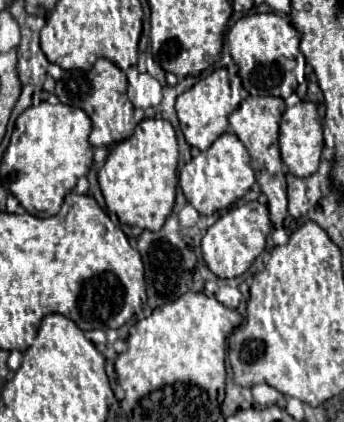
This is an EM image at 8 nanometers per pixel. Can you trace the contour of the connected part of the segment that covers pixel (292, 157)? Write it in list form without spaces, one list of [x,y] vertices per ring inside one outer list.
[[[302,100],[296,106],[286,108],[280,120],[280,154],[284,164],[294,176],[308,176],[314,174],[320,166],[320,156],[324,150],[324,138],[322,138],[322,122],[316,112],[316,104]]]

